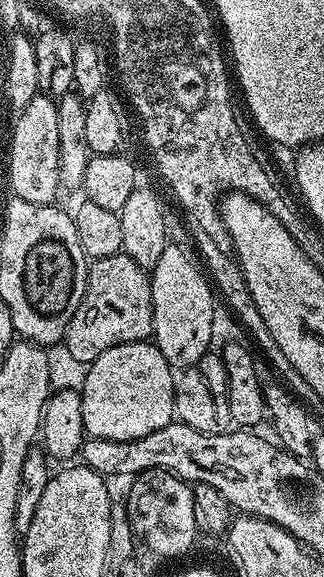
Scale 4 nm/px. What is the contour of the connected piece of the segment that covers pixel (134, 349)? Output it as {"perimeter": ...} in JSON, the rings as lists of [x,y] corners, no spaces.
{"perimeter":[[[152,340],[132,341],[111,347],[103,351],[93,361],[88,362],[85,382],[79,385],[79,392],[83,399],[83,423],[89,437],[99,439],[115,439],[116,441],[130,441],[139,439],[143,435],[151,435],[151,431],[159,431],[167,427],[174,420],[173,387],[175,373],[163,359]]]}

